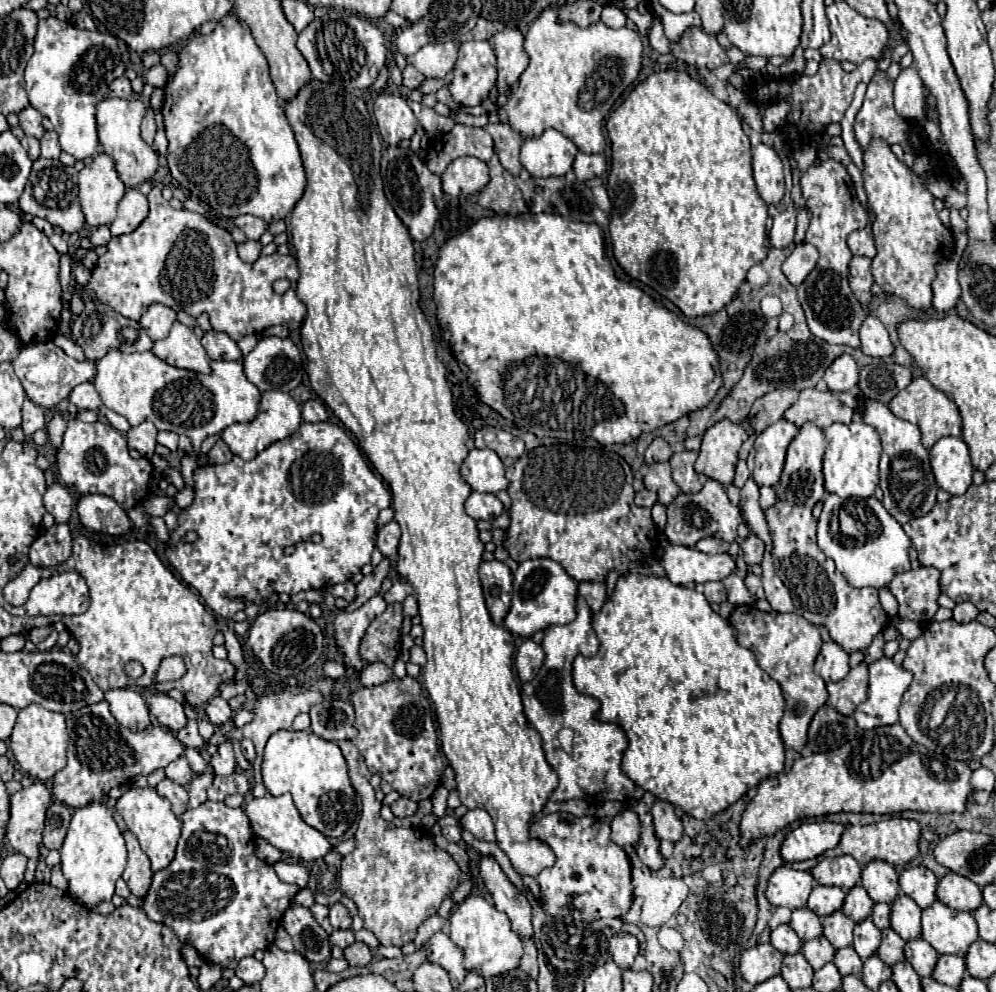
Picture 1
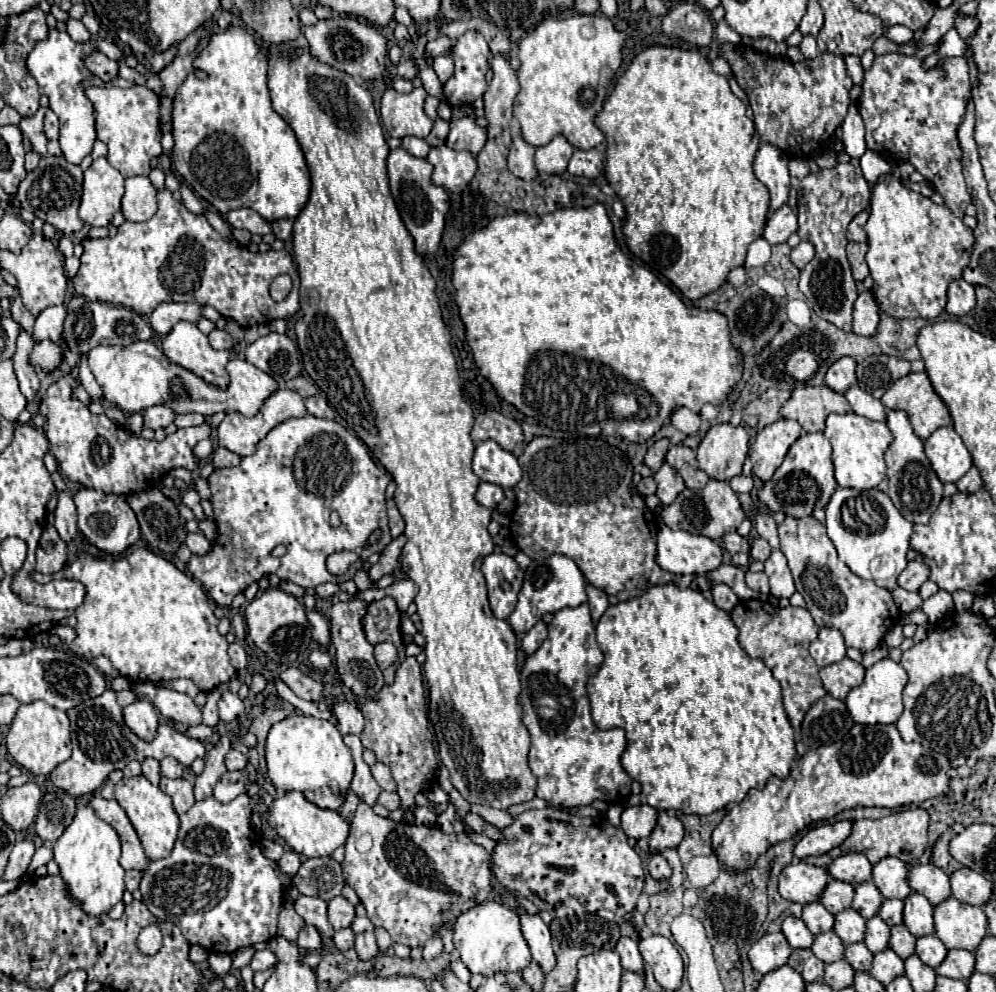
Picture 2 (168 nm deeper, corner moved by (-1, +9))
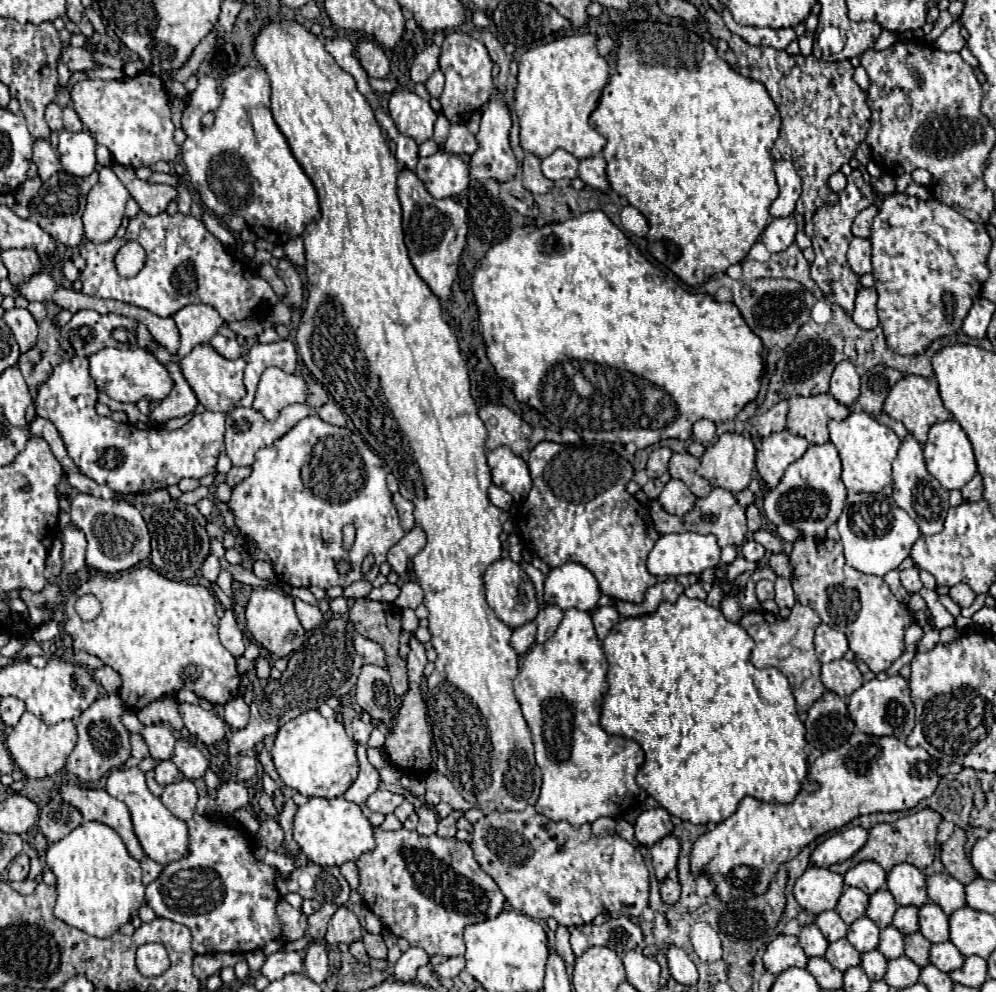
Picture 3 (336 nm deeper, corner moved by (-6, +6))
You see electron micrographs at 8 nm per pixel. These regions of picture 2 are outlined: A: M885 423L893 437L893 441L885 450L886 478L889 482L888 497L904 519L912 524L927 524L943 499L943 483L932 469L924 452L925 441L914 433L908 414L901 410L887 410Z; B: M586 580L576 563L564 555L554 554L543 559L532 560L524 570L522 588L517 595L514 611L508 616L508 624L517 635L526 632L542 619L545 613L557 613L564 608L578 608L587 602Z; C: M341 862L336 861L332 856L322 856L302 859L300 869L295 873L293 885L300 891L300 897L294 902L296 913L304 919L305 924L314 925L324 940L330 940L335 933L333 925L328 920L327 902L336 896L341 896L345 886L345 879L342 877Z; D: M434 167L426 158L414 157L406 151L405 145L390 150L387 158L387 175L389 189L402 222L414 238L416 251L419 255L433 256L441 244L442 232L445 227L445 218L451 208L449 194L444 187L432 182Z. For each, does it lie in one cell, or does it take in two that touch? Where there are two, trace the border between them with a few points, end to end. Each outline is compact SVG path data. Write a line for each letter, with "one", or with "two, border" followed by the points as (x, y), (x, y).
A: one
B: one
C: two, border (300, 894), (320, 896), (327, 901)
D: one

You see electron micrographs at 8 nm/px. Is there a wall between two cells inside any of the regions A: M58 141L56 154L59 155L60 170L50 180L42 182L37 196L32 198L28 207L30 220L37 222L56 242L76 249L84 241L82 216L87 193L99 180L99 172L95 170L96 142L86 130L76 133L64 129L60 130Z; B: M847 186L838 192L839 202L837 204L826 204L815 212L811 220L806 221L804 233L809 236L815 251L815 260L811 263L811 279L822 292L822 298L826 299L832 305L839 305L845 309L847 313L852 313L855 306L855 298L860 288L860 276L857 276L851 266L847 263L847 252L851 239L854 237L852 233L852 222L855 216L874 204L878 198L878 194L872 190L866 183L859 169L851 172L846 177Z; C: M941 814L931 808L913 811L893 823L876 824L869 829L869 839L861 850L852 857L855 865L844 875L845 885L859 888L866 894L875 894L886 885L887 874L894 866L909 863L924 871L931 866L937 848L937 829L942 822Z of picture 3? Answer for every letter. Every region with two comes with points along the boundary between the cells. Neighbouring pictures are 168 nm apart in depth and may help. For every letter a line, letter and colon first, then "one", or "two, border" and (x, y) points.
A: two, border (60, 169), (78, 177), (86, 177), (94, 169)
B: one
C: two, border (855, 865), (861, 861), (872, 860), (878, 863), (887, 873)

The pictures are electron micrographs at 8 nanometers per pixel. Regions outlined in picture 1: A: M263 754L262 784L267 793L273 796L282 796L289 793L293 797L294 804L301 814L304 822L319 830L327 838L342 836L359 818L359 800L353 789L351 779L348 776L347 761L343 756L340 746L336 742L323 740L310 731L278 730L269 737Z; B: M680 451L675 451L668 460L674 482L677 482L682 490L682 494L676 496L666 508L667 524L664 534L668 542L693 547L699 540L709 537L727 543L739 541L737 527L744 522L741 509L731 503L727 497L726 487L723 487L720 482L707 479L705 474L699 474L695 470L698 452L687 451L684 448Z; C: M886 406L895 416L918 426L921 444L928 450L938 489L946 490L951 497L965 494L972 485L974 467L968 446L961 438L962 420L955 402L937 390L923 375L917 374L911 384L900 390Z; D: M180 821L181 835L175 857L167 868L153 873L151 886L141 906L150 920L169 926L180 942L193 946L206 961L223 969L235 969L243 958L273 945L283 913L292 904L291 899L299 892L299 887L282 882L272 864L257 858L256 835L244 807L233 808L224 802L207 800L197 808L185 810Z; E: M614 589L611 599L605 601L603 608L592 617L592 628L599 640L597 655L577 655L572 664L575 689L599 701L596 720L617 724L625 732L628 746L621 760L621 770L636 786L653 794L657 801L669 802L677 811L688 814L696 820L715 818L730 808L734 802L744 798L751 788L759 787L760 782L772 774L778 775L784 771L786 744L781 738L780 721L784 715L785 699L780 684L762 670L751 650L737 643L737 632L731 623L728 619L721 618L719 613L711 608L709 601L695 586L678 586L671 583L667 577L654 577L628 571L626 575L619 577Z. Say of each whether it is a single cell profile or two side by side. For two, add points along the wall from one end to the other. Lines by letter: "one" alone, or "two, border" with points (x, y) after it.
A: one
B: two, border (707, 479), (701, 488), (694, 493), (682, 493)
C: two, border (960, 437), (952, 435), (941, 437), (928, 451)
D: one
E: one

